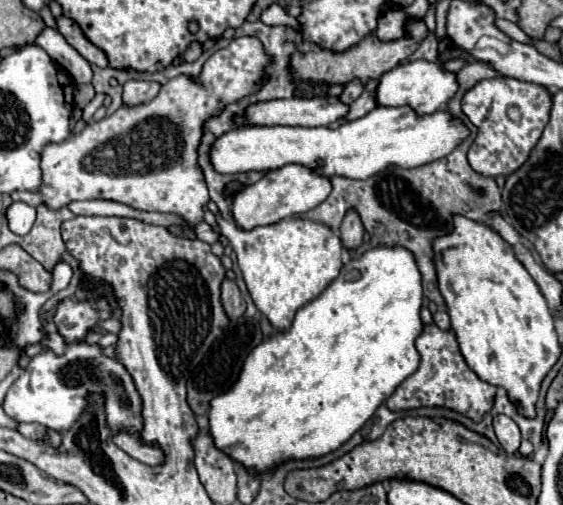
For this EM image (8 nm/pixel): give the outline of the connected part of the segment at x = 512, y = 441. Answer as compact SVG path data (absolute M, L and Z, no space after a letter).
M495 415L493 427L495 427L495 435L497 435L499 443L503 445L503 449L507 453L515 453L519 449L519 443L521 443L521 431L515 425L515 421L509 419L507 415Z

